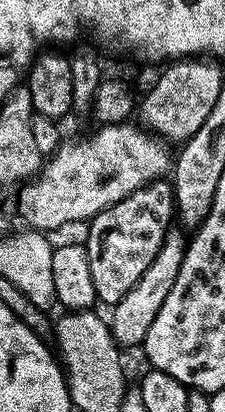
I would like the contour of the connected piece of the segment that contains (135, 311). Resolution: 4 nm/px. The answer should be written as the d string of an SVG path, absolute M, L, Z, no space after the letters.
M169 230L154 258L154 262L150 262L146 274L142 274L142 278L138 278L136 285L117 304L111 305L112 336L121 349L127 350L127 348L134 347L135 344L136 347L143 345L146 330L150 330L154 318L158 318L158 310L162 310L162 302L166 302L166 294L170 294L170 290L174 290L174 282L178 278L178 270L186 247L186 236L183 236L185 233L176 231Z

